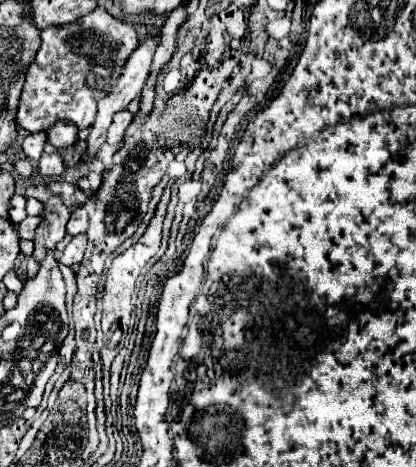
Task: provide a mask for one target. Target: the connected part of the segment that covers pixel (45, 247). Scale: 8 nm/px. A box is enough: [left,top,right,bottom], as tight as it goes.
[33,198,71,262]

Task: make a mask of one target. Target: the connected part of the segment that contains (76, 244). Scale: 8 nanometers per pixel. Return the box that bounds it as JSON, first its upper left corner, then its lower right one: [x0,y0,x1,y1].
[59,234,87,268]

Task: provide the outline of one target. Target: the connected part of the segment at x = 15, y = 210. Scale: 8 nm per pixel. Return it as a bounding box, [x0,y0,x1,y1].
[9,194,27,224]

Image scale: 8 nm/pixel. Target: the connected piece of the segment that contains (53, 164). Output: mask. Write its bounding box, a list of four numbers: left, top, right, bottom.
[37,144,67,176]

